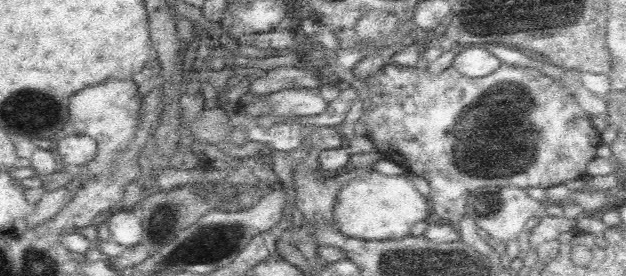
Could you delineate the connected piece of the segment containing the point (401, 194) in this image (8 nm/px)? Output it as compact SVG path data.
M372 170L353 177L335 198L334 227L339 233L367 241L401 239L414 224L428 220L429 202L404 175L388 176Z

